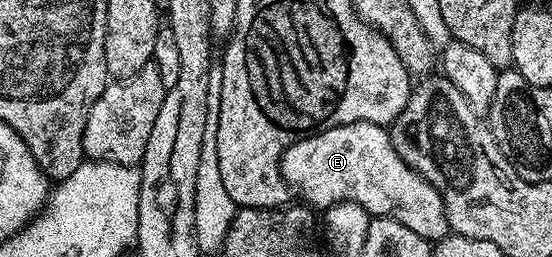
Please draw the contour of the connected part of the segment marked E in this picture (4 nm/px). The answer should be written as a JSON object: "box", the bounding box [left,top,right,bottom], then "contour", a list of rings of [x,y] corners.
{"box":[280,121,449,241],"contour":[[[358,121],[350,125],[338,125],[315,135],[307,135],[284,150],[280,158],[280,172],[293,192],[301,195],[303,202],[313,209],[327,209],[337,203],[357,203],[372,217],[393,219],[418,237],[429,241],[439,241],[449,234],[446,209],[442,197],[434,185],[430,185],[414,169],[402,161],[392,144],[391,134],[379,123]]]}

